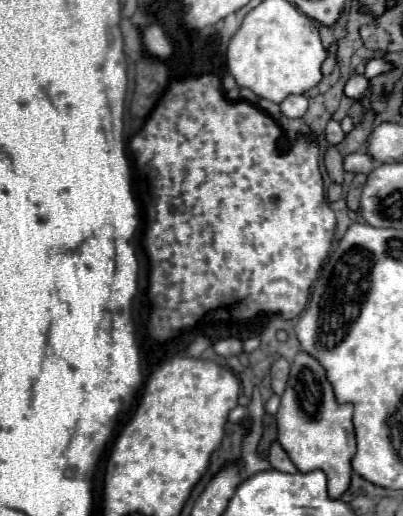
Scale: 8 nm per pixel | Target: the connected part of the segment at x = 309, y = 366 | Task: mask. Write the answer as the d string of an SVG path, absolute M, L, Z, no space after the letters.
M301 351L291 363L289 383L285 393L281 395L281 405L277 411L277 439L299 471L321 469L327 475L327 491L331 499L341 499L341 495L349 489L349 483L351 483L351 459L355 455L355 427L351 417L353 417L353 405L337 403L319 361L315 361L313 357L307 357L307 353Z

